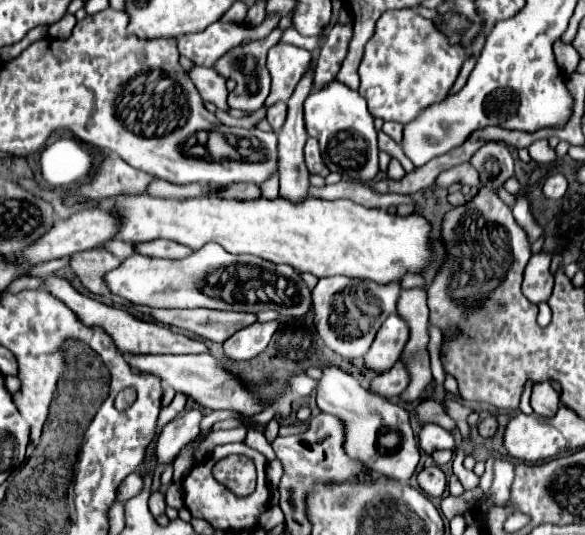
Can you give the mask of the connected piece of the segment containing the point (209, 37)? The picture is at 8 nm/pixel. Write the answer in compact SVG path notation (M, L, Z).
M271 17L253 29L245 29L235 23L217 21L211 27L207 27L205 31L183 35L177 41L177 47L179 47L179 53L185 55L187 59L191 59L195 65L213 67L213 63L231 47L235 47L243 41L267 37L275 29L277 21L279 21L277 17Z

